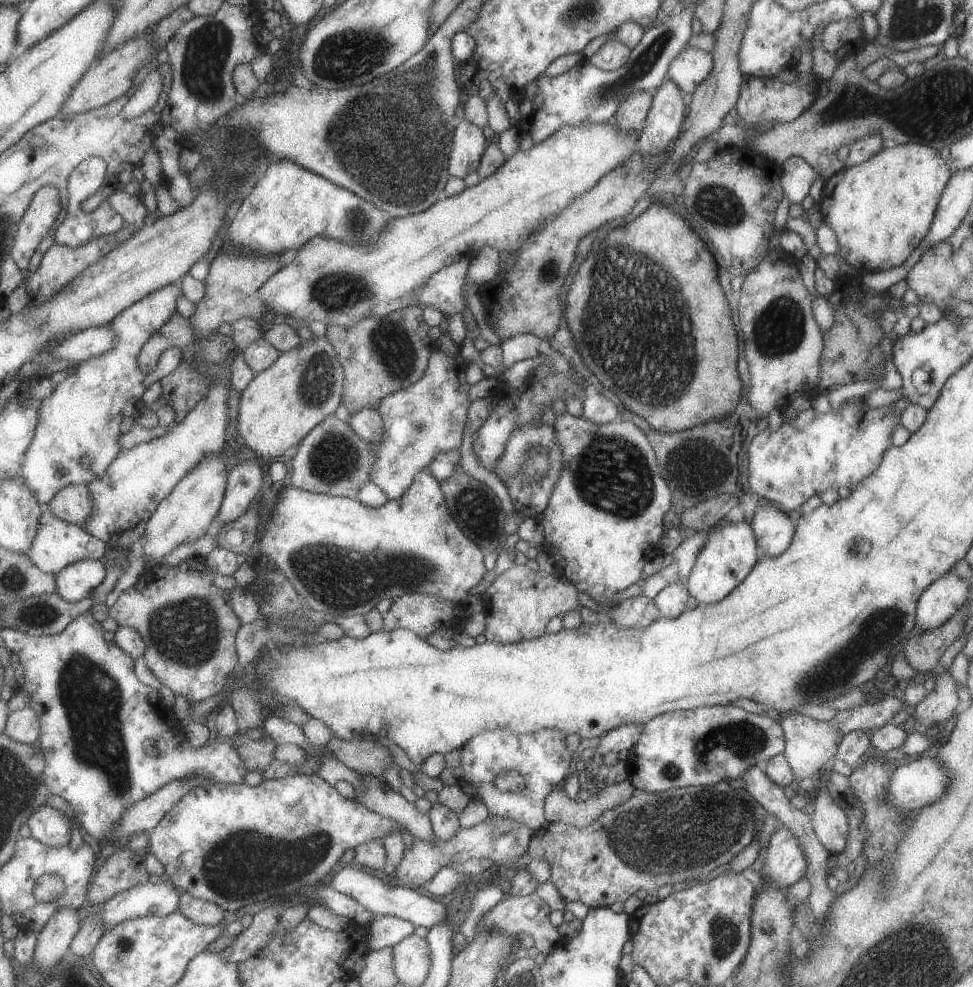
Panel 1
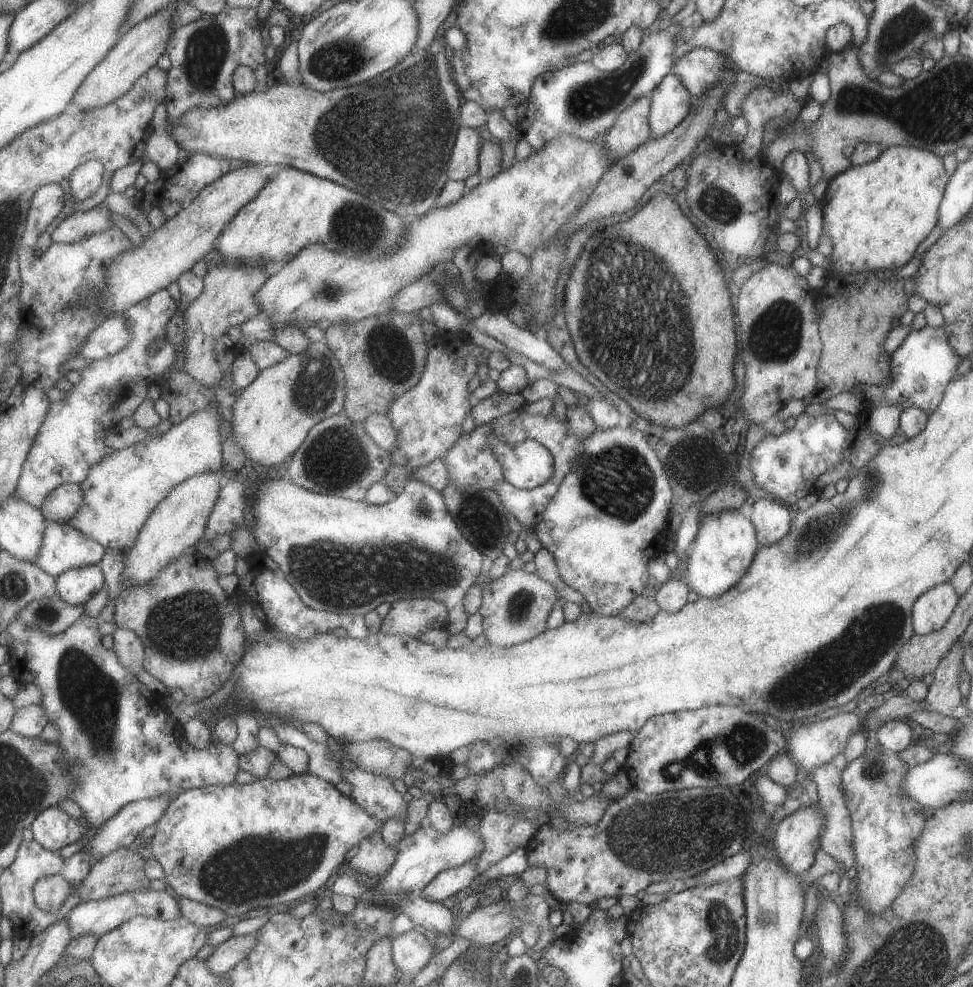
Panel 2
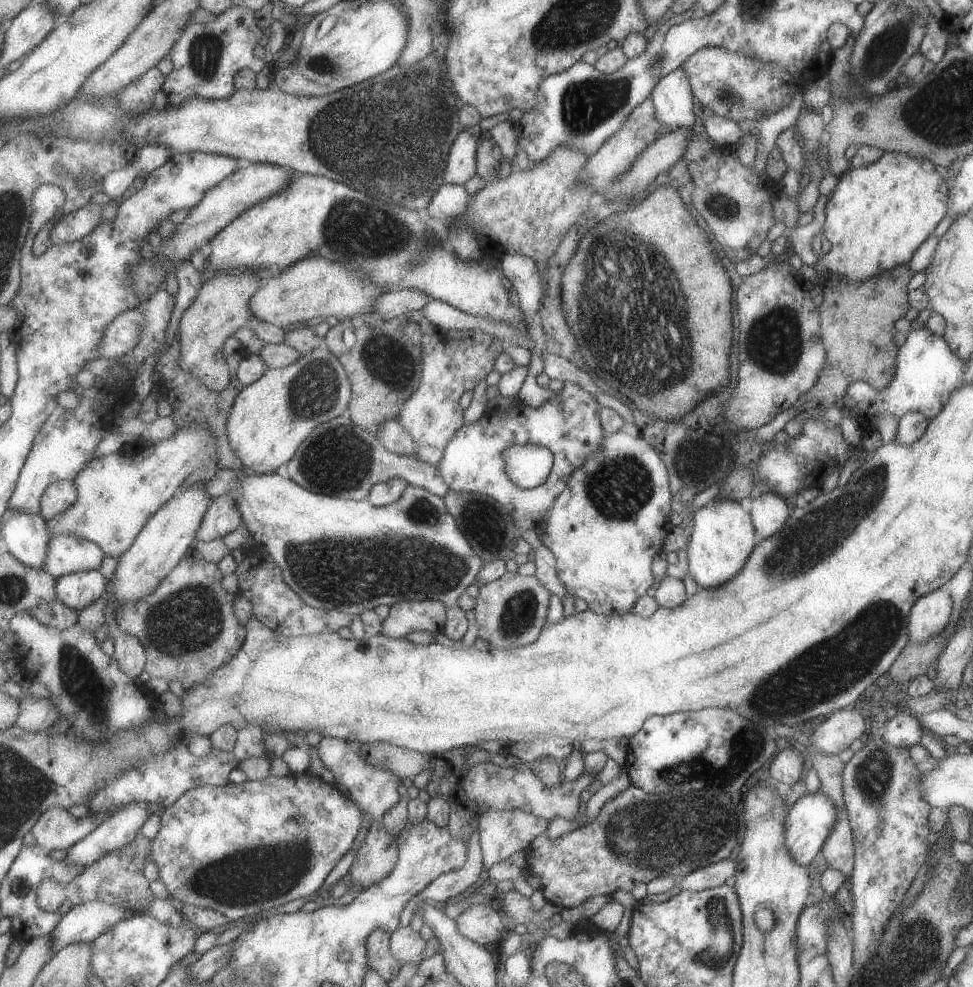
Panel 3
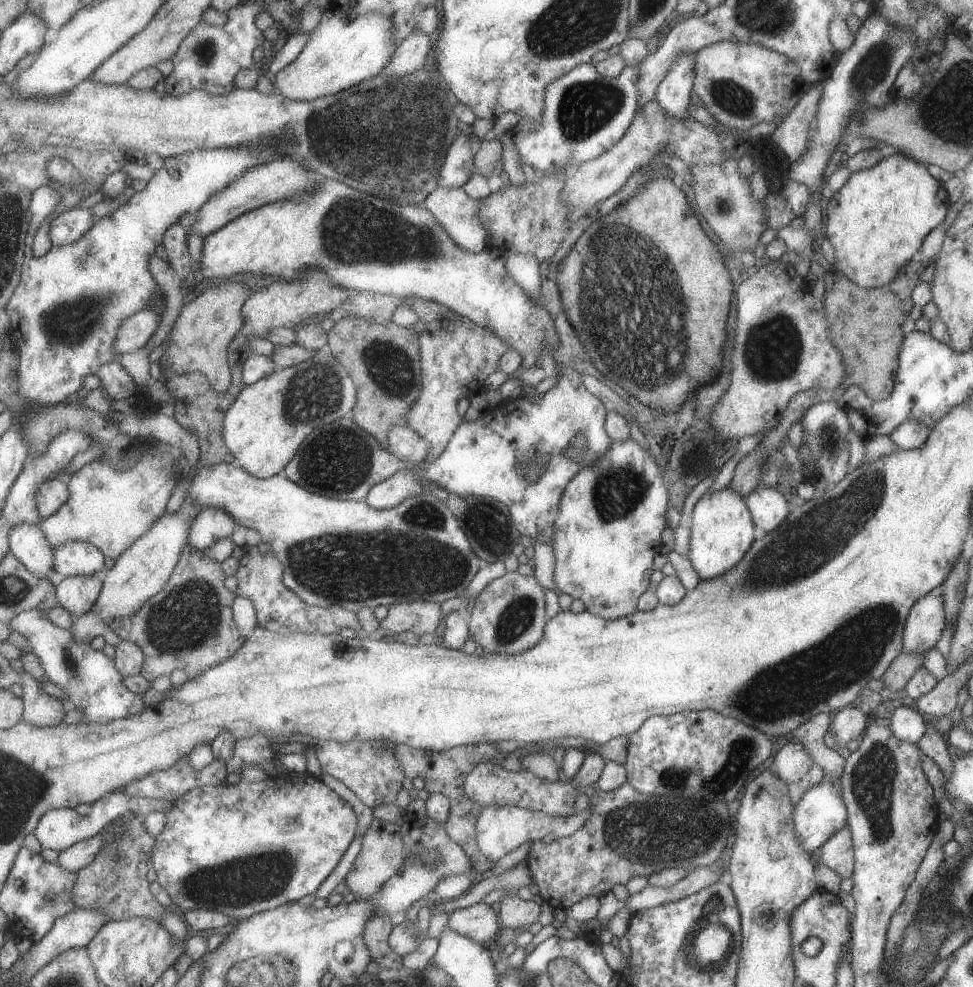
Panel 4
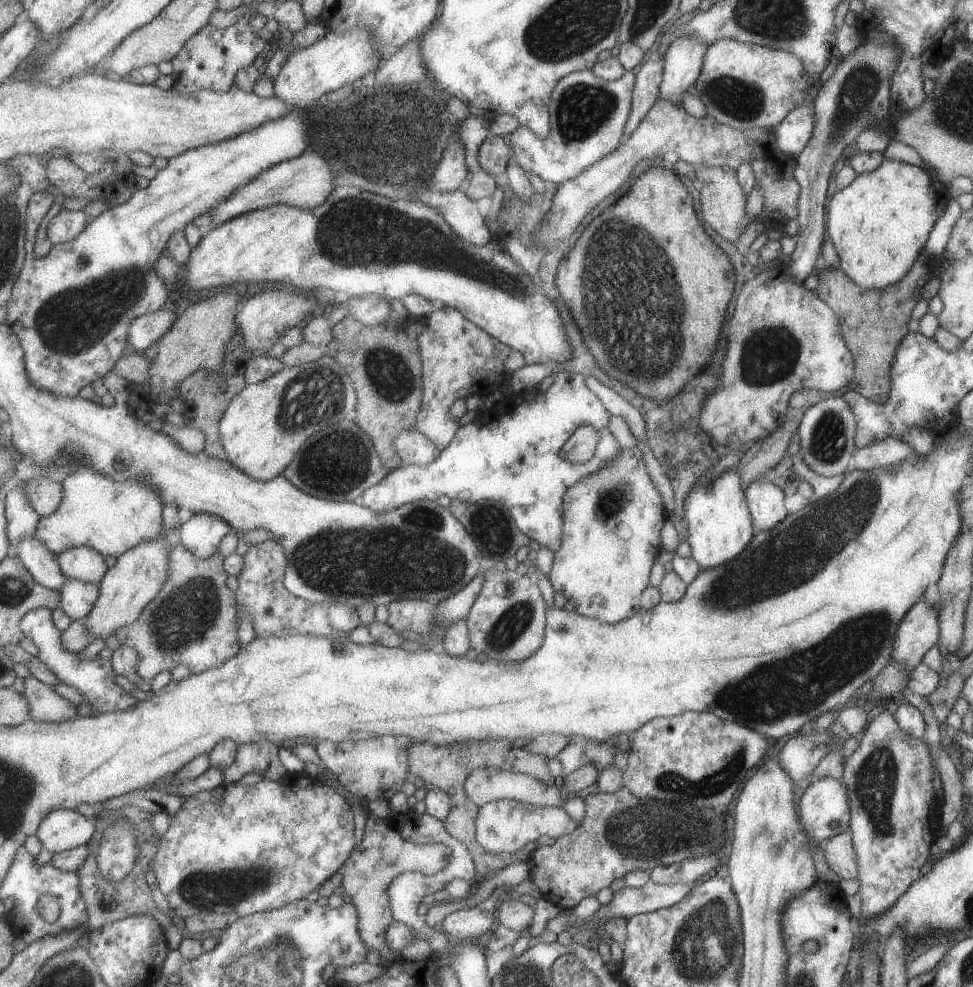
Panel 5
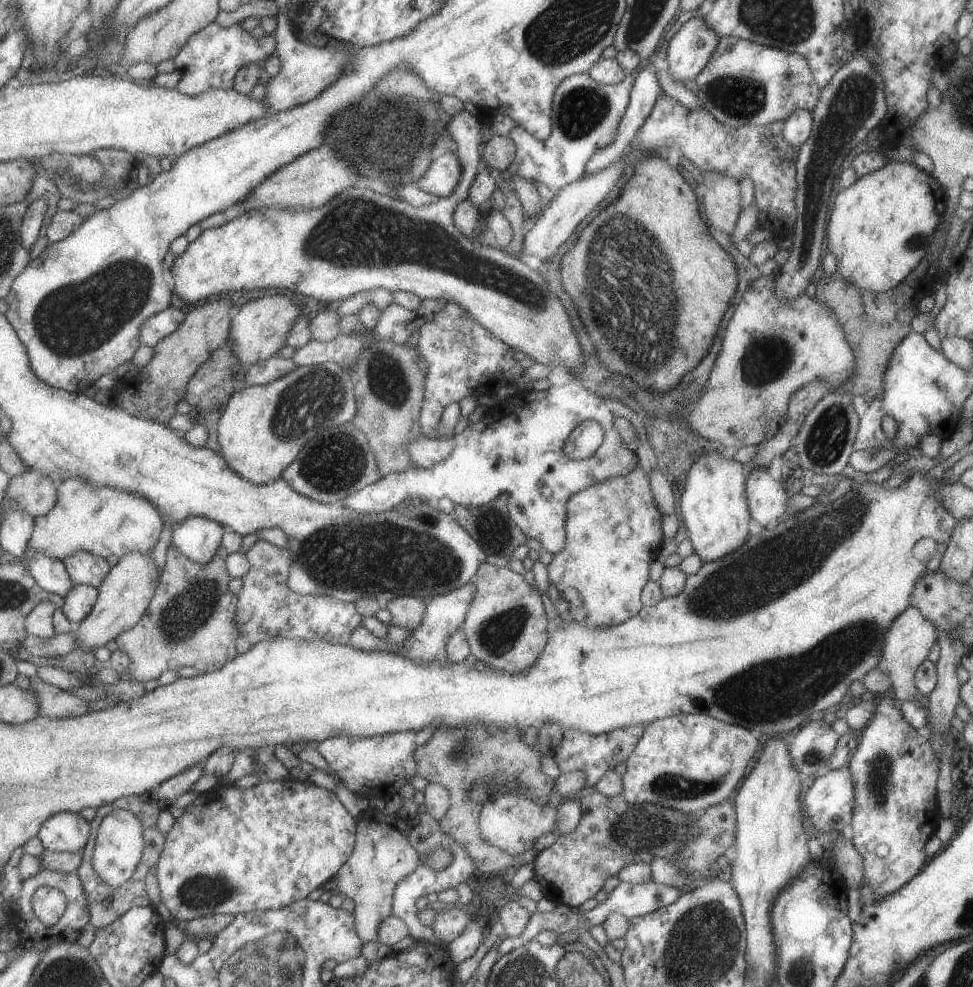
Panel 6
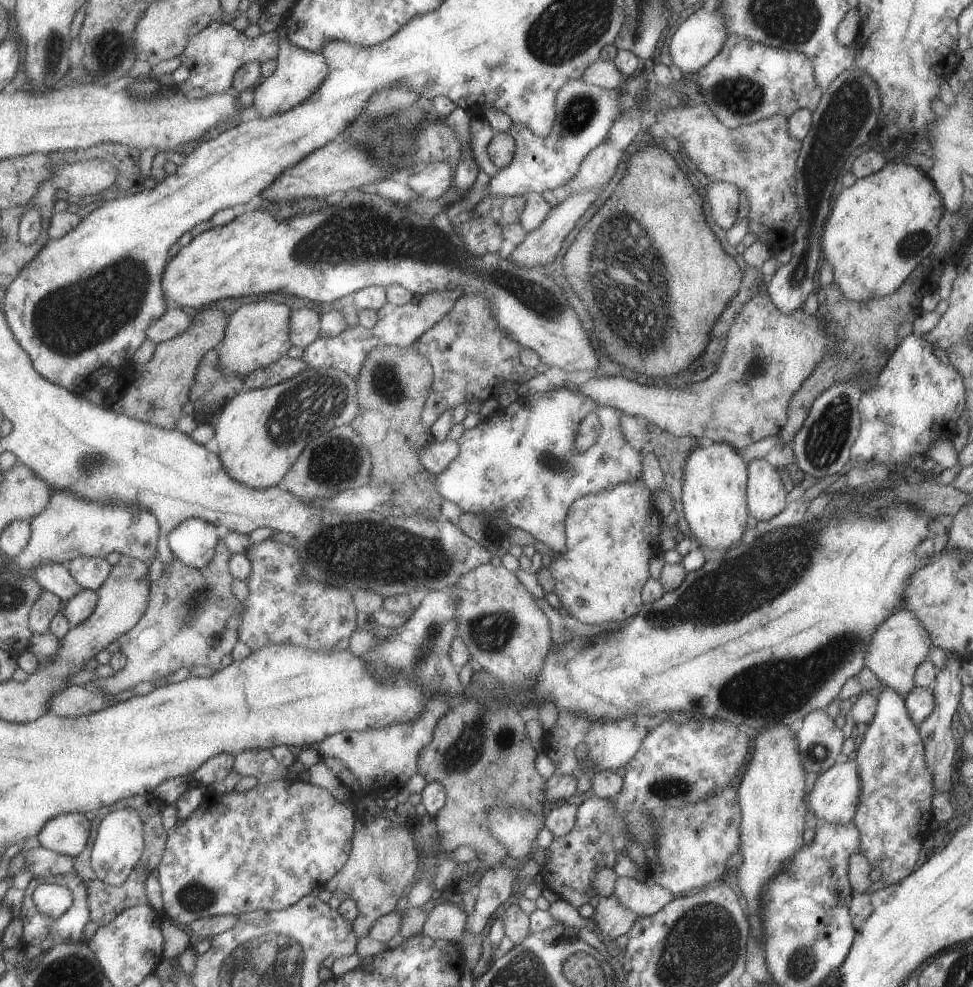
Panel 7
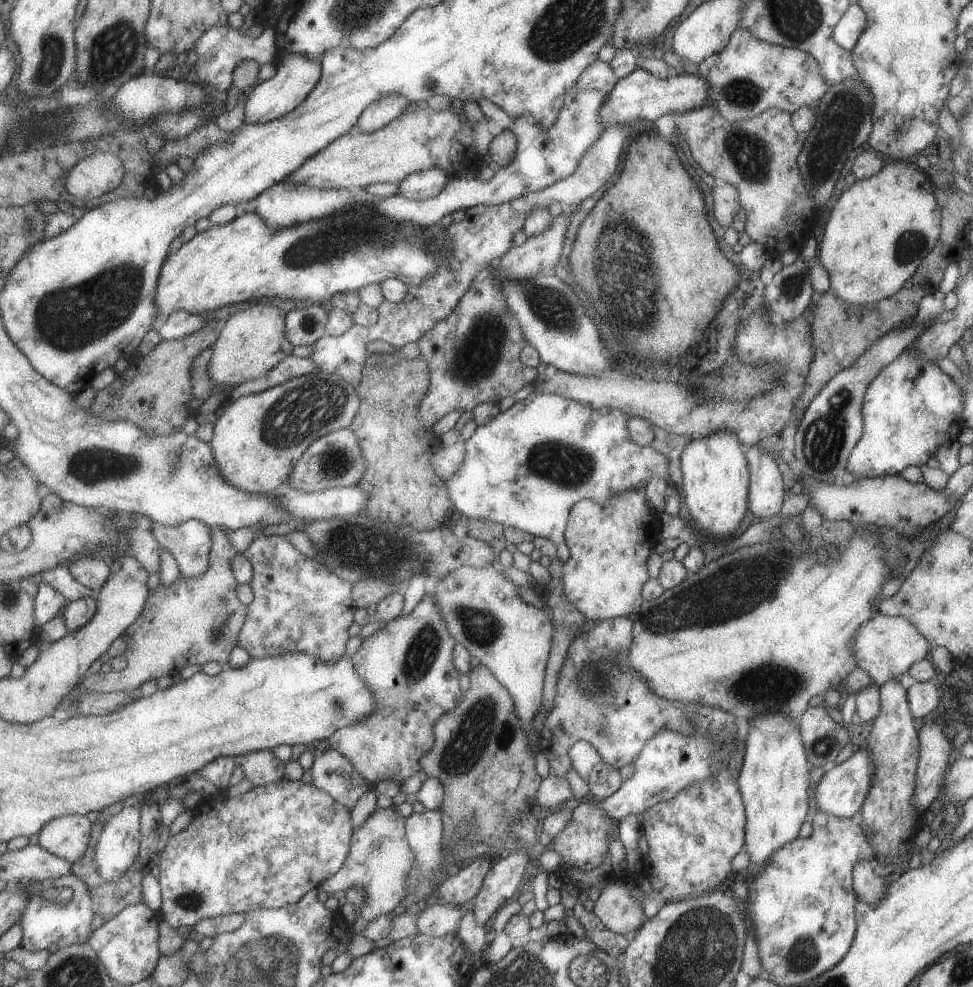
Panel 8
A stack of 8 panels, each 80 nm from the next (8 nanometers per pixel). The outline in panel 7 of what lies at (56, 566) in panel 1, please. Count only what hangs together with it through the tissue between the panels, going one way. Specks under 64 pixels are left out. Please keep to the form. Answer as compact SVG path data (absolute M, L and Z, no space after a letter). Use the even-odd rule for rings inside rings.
M88 556L77 557L67 564L67 567L84 589L91 589L96 592L104 586L113 570L109 560Z

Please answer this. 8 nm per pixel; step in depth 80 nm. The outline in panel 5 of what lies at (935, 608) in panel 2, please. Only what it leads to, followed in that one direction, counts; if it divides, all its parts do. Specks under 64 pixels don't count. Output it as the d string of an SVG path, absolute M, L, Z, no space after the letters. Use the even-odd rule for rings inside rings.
M919 600L913 604L902 616L893 635L889 662L897 663L904 667L907 673L922 662L922 656L925 652L932 646L936 646L938 641L938 614L926 602L927 600Z

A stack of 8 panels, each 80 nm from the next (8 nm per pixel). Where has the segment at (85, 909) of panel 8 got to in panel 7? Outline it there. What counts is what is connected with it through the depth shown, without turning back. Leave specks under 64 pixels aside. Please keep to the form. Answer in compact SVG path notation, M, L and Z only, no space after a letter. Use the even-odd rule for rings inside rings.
M79 873L71 875L49 875L46 877L32 877L25 890L25 897L23 904L16 914L24 924L23 935L23 950L27 950L27 956L33 958L33 956L39 956L44 952L50 951L57 945L69 944L69 943L83 943L85 942L85 926L92 921L92 910L89 904L89 891L88 886L85 884L83 877ZM42 884L56 884L63 885L70 888L74 894L73 906L62 914L59 918L53 918L43 914L39 908L37 908L34 892L38 886Z

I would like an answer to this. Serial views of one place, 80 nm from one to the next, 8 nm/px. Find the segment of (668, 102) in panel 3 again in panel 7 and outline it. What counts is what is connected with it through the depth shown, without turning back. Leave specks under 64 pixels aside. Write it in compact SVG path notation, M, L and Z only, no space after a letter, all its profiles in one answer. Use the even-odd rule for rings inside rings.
M698 5L698 8L679 24L669 40L668 51L673 62L672 66L681 74L697 72L721 50L727 35L729 34L725 28L722 12L717 9L706 11Z

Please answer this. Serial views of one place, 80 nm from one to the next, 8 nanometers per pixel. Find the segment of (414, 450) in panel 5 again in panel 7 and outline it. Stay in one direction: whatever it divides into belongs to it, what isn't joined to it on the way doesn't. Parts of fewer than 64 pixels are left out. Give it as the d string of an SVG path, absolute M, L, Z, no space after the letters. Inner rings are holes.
M445 439L444 441L429 440L425 448L418 451L420 463L434 475L443 473L448 464L460 454L460 445L457 441Z

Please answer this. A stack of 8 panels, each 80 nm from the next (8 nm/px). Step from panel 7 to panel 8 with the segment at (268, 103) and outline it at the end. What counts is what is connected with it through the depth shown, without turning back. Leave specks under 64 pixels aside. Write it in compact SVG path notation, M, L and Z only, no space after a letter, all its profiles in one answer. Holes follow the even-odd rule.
M290 54L278 62L277 74L259 83L247 96L244 121L247 125L265 124L292 113L308 99L313 89L320 83L324 65L311 57Z

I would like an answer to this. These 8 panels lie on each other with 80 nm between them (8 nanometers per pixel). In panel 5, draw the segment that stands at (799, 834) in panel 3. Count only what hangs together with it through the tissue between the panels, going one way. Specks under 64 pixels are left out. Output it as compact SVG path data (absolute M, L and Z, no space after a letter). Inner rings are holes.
M831 776L811 779L799 798L797 814L802 829L808 832L811 845L819 845L823 839L828 840L837 833L849 831L850 808L844 782Z

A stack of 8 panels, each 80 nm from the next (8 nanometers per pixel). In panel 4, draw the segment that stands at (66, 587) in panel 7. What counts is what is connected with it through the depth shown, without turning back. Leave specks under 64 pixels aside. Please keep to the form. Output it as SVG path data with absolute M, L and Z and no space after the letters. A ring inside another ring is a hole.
M25 523L13 527L9 535L11 552L35 575L51 581L55 586L66 578L57 573L55 566L55 551L49 537L44 533L41 524Z

